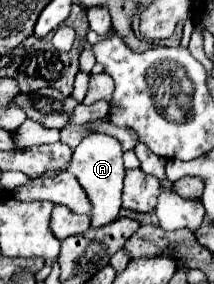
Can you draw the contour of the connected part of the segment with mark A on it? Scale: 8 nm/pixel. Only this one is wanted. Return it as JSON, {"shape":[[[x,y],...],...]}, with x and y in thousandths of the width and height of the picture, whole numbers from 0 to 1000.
{"shape":[[[416,472],[388,486],[388,500],[350,521],[341,563],[322,577],[322,606],[369,634],[388,669],[407,676],[407,697],[425,711],[425,803],[472,803],[556,768],[565,739],[565,662],[575,662],[575,535],[565,507],[500,472]]]}

